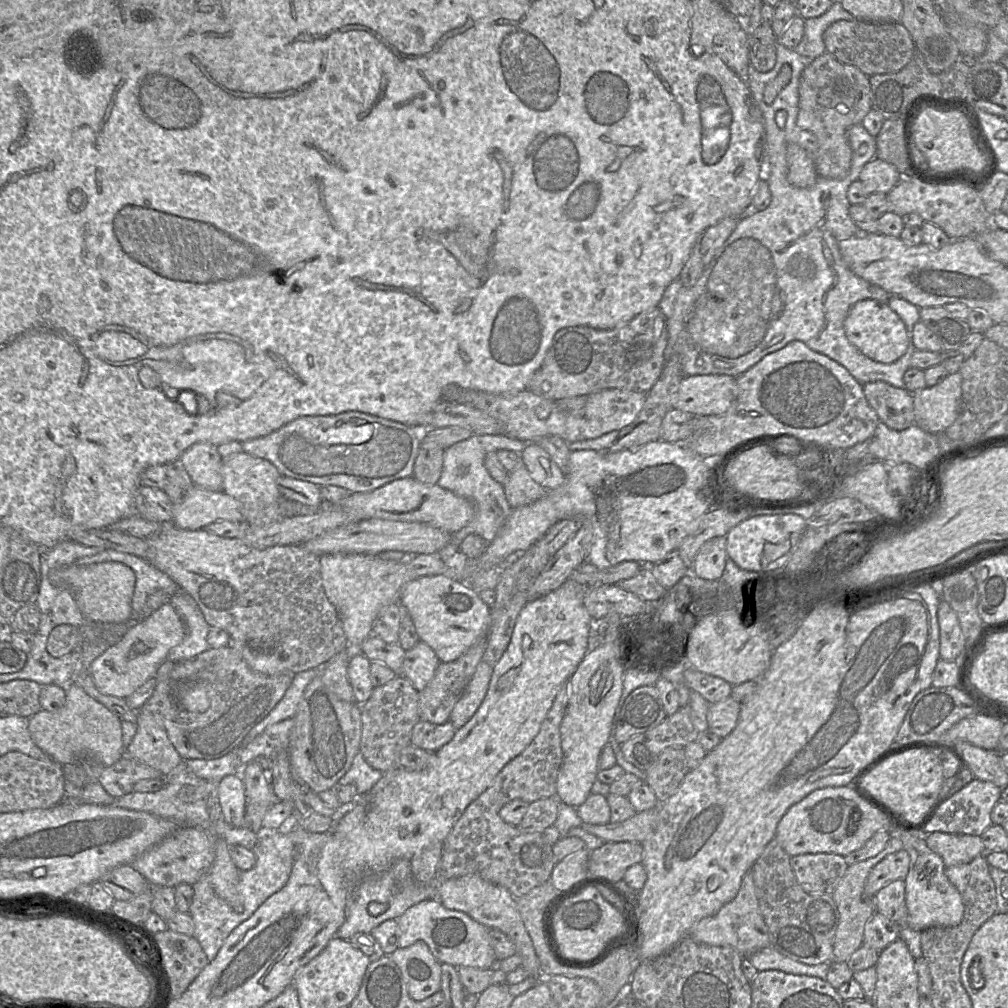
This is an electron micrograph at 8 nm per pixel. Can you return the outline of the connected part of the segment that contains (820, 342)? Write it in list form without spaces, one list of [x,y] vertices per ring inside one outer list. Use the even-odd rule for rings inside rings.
[[[777,42],[776,45],[776,63],[773,69],[768,72],[762,73],[757,71],[753,66],[749,66],[748,69],[748,76],[746,78],[746,85],[748,86],[750,93],[758,105],[762,116],[763,116],[763,123],[764,123],[764,173],[763,177],[767,180],[769,185],[769,191],[771,193],[771,201],[768,207],[764,210],[756,211],[750,210],[747,214],[742,216],[738,223],[727,238],[727,240],[723,243],[721,247],[719,247],[715,254],[713,255],[709,264],[705,267],[699,278],[697,279],[696,283],[691,287],[681,287],[678,292],[677,298],[675,300],[674,310],[672,315],[667,318],[667,326],[668,326],[668,342],[665,349],[665,362],[669,356],[672,355],[679,355],[680,363],[682,365],[682,372],[684,376],[694,376],[694,375],[728,375],[732,377],[738,377],[739,375],[746,372],[756,363],[758,363],[764,356],[769,353],[775,352],[788,343],[792,341],[800,341],[804,343],[807,347],[816,351],[818,353],[824,354],[827,357],[831,358],[832,360],[838,362],[843,367],[845,367],[848,372],[852,375],[854,379],[856,379],[860,384],[866,384],[869,382],[877,382],[882,381],[886,382],[895,388],[905,388],[904,384],[904,374],[910,368],[910,359],[912,354],[915,351],[914,345],[910,342],[909,347],[907,348],[905,354],[900,357],[897,361],[890,363],[890,364],[883,364],[875,362],[865,355],[863,355],[855,346],[853,346],[845,333],[844,330],[844,321],[845,318],[850,310],[850,308],[857,303],[858,301],[865,300],[865,299],[872,299],[879,302],[887,302],[890,298],[890,294],[882,289],[879,286],[871,284],[866,280],[858,277],[855,275],[847,266],[845,261],[843,260],[840,250],[839,250],[839,242],[849,239],[855,235],[857,235],[860,230],[857,228],[855,223],[849,216],[849,207],[850,203],[847,199],[847,190],[851,183],[858,180],[859,174],[861,172],[862,167],[872,160],[876,155],[876,140],[875,137],[871,136],[865,128],[862,126],[861,123],[852,125],[846,133],[848,143],[850,145],[852,151],[852,159],[851,159],[851,166],[848,174],[843,179],[830,179],[821,176],[816,176],[815,182],[812,186],[806,188],[799,188],[791,185],[786,178],[787,174],[787,160],[786,160],[786,150],[788,144],[798,144],[802,148],[804,148],[807,154],[812,158],[816,154],[818,150],[818,141],[816,136],[811,133],[810,131],[801,129],[796,124],[796,119],[798,115],[798,101],[799,101],[799,79],[803,70],[812,62],[812,58],[808,58],[798,53],[794,52],[793,50],[787,49],[781,43]],[[788,65],[791,68],[791,78],[789,82],[779,91],[777,96],[771,103],[767,103],[764,100],[764,90],[768,83],[773,81],[779,73],[782,71],[782,68]],[[783,110],[786,111],[787,116],[784,122],[783,127],[780,127],[775,119],[775,115],[777,111]]]

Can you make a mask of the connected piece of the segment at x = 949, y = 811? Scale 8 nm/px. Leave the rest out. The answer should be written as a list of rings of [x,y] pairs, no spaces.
[[[975,778],[956,793],[950,794],[939,806],[934,817],[925,826],[921,835],[943,832],[981,836],[992,825],[991,813],[995,805],[1001,801],[1002,789],[990,781],[982,781]]]

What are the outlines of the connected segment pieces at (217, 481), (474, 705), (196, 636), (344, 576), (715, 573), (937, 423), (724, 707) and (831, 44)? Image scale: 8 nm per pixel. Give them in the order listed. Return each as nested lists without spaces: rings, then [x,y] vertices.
[[[208,442],[195,443],[179,458],[194,485],[212,490],[223,490],[222,458],[217,446]]]
[[[483,660],[479,662],[473,677],[451,712],[449,722],[456,730],[465,725],[480,707],[487,694],[492,673],[493,667]]]
[[[180,590],[170,598],[170,603],[183,620],[186,633],[182,642],[170,649],[166,660],[180,662],[208,650],[207,634],[210,626],[195,602]]]
[[[439,553],[404,554],[401,561],[383,560],[376,554],[327,554],[319,557],[323,589],[335,607],[348,641],[348,649],[359,649],[372,633],[373,624],[380,611],[387,605],[399,603],[402,588],[410,581],[423,576],[446,574],[447,566]]]
[[[720,536],[701,546],[693,563],[693,571],[699,578],[719,580],[722,577],[727,561],[726,544],[726,536]]]
[[[958,371],[935,386],[912,393],[914,424],[931,434],[944,433],[960,413],[961,386],[962,376]]]
[[[731,696],[710,704],[707,713],[708,729],[720,738],[726,737],[736,727],[741,704]]]
[[[839,20],[832,23],[823,34],[826,52],[840,63],[858,68],[868,77],[896,73],[904,68],[915,53],[915,45],[900,23],[875,23],[861,20]]]

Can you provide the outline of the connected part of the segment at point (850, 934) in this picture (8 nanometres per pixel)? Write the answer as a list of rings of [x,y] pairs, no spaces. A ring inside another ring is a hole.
[[[890,837],[886,847],[875,857],[849,865],[845,874],[838,882],[832,897],[839,912],[839,924],[833,943],[833,962],[847,962],[849,957],[864,944],[864,928],[875,911],[874,899],[865,895],[864,886],[872,868],[886,856],[903,849],[903,843],[898,837]]]

